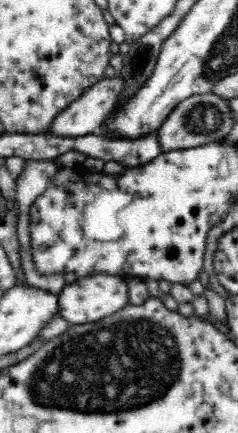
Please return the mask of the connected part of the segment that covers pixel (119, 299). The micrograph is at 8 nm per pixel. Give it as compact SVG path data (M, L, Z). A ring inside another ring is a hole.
M105 274L78 278L59 295L60 316L70 325L93 323L122 310L129 304L128 279Z

